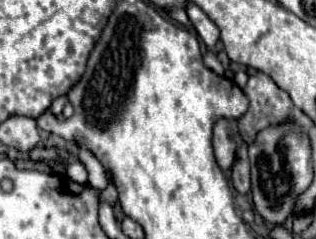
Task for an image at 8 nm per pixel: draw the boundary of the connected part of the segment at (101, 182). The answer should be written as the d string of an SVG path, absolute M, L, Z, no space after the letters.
M79 147L79 161L85 165L85 169L87 169L87 173L89 173L89 181L87 181L87 183L89 183L91 187L95 187L97 191L105 189L105 185L107 185L105 169L103 169L103 165L97 161L97 157L95 157L89 149Z

